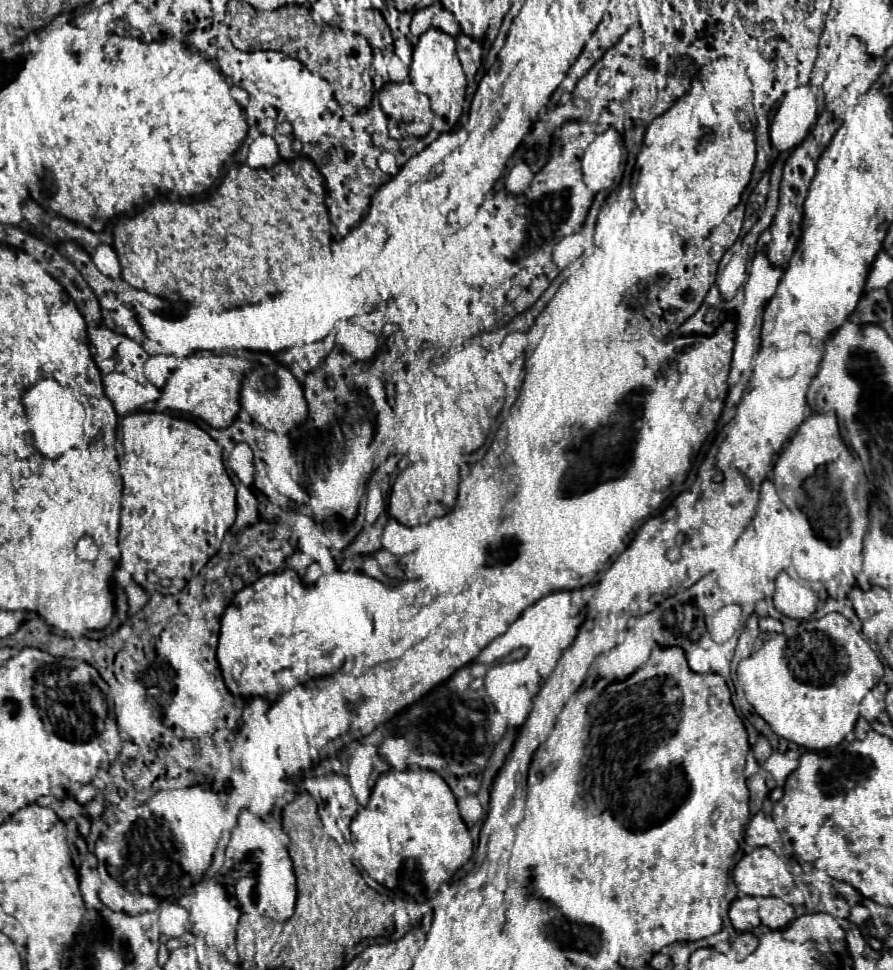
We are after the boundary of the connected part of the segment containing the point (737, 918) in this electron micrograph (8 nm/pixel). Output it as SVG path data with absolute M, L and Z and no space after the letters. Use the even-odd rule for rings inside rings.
M739 897L731 903L729 919L737 931L749 931L759 927L759 899L757 897Z

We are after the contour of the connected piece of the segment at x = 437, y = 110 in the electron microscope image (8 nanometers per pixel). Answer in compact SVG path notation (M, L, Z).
M429 27L421 33L417 45L413 47L413 59L409 67L409 81L413 87L421 93L425 93L431 101L431 111L437 117L443 117L447 121L457 121L463 113L465 105L465 87L467 87L467 77L465 71L457 59L455 53L455 41L451 35L443 33L437 27Z

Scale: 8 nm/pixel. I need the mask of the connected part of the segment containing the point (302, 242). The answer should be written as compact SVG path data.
M283 159L269 169L251 169L245 163L235 163L220 182L219 187L214 185L214 193L197 201L159 201L135 217L117 221L113 249L123 265L121 277L131 287L175 305L205 303L229 309L281 293L283 263L299 263L309 271L315 251L331 251L331 219L325 205L327 187L307 159Z

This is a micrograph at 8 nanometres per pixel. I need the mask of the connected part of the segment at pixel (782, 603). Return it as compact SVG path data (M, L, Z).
M781 571L775 579L775 595L773 603L777 611L791 619L809 619L817 605L817 593L791 579L785 571Z

